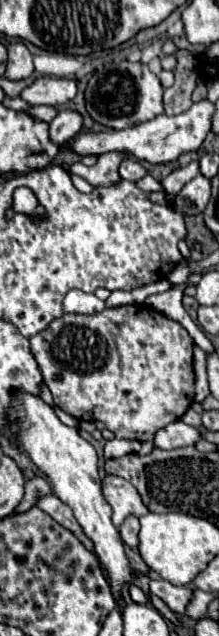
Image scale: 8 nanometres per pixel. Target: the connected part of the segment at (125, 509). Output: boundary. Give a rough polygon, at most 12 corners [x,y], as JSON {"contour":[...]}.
{"contour":[[120,476],[102,480],[116,528],[130,514],[148,514],[136,488]]}

